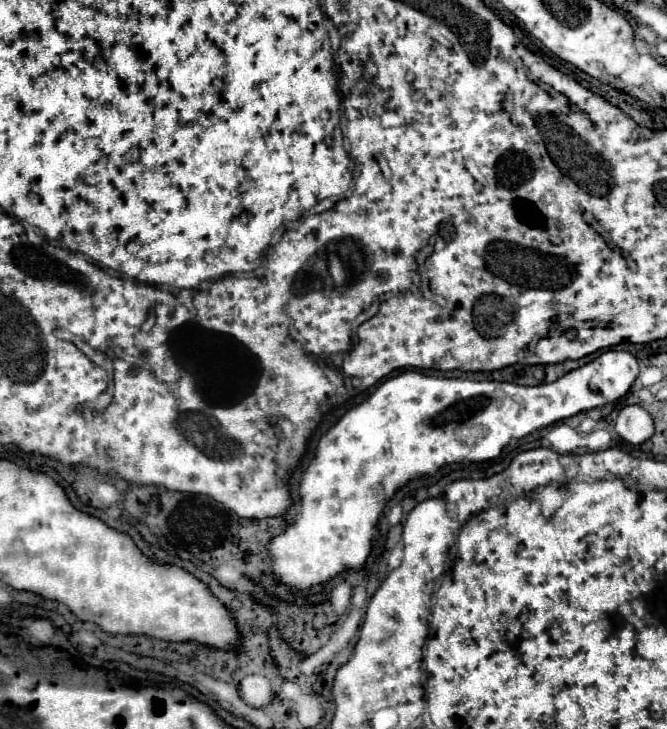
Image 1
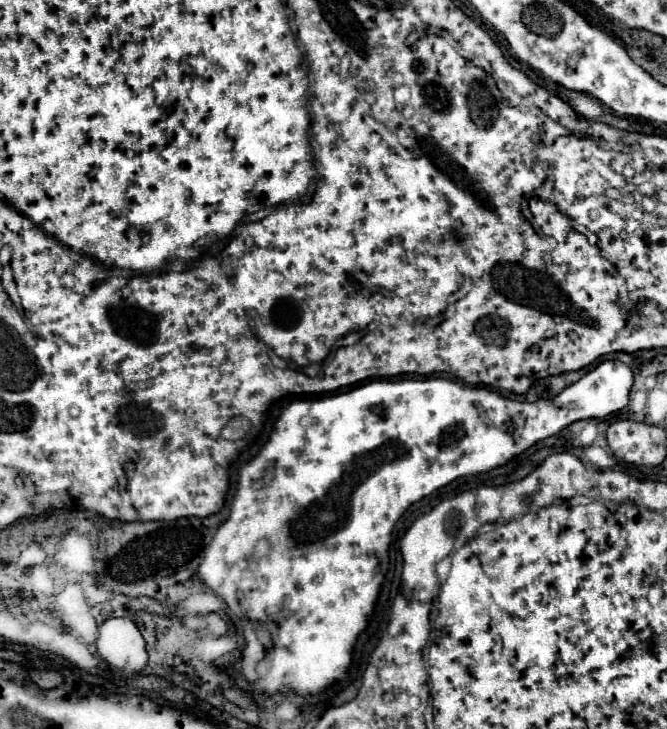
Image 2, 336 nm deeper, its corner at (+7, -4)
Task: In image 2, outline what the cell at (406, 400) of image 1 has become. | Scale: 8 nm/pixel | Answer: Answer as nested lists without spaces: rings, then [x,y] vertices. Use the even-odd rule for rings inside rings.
[[[607,359],[599,363],[593,371],[583,375],[577,383],[565,387],[559,395],[551,399],[539,399],[535,403],[527,401],[515,401],[507,399],[491,389],[485,387],[467,387],[461,383],[455,383],[451,379],[403,379],[403,381],[371,381],[365,385],[359,385],[347,393],[337,393],[329,395],[323,399],[313,399],[313,401],[291,401],[275,421],[275,427],[271,431],[269,441],[265,447],[257,453],[253,461],[243,465],[239,469],[239,487],[237,495],[231,503],[231,513],[229,519],[217,529],[211,545],[205,549],[205,559],[199,565],[199,577],[227,603],[227,607],[241,619],[243,623],[243,637],[245,637],[245,647],[243,647],[243,659],[237,663],[237,669],[253,683],[255,689],[261,689],[265,693],[275,693],[279,689],[291,689],[299,695],[307,693],[319,693],[327,689],[333,681],[339,681],[345,677],[347,667],[351,663],[351,651],[357,641],[357,635],[367,627],[367,619],[373,613],[373,605],[379,595],[381,581],[384,580],[384,560],[389,560],[389,543],[391,543],[393,525],[397,519],[403,515],[403,511],[423,499],[425,495],[433,493],[439,487],[445,487],[447,483],[455,481],[457,477],[465,475],[477,475],[491,471],[507,459],[523,453],[529,449],[535,441],[551,437],[571,425],[573,421],[579,419],[603,419],[609,413],[615,413],[623,409],[629,401],[629,391],[633,385],[633,373],[631,369],[621,363]]]

